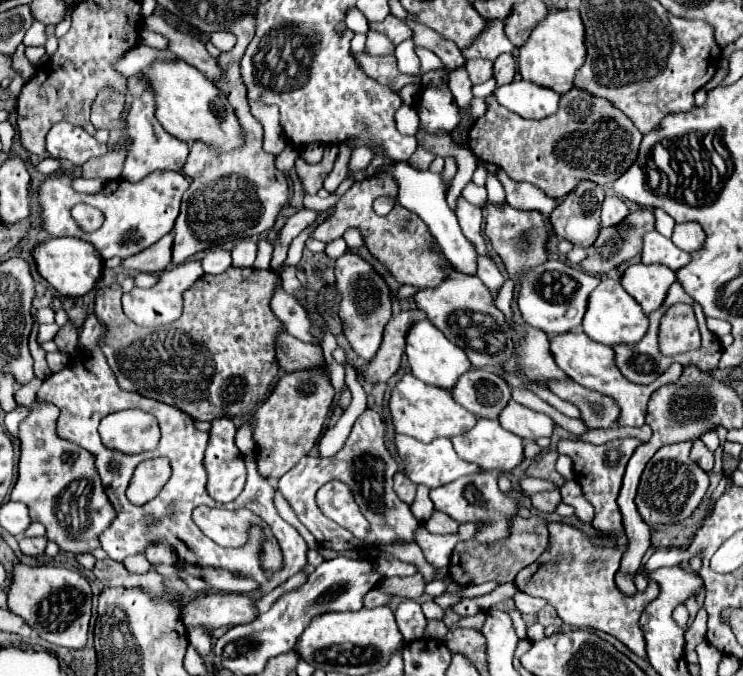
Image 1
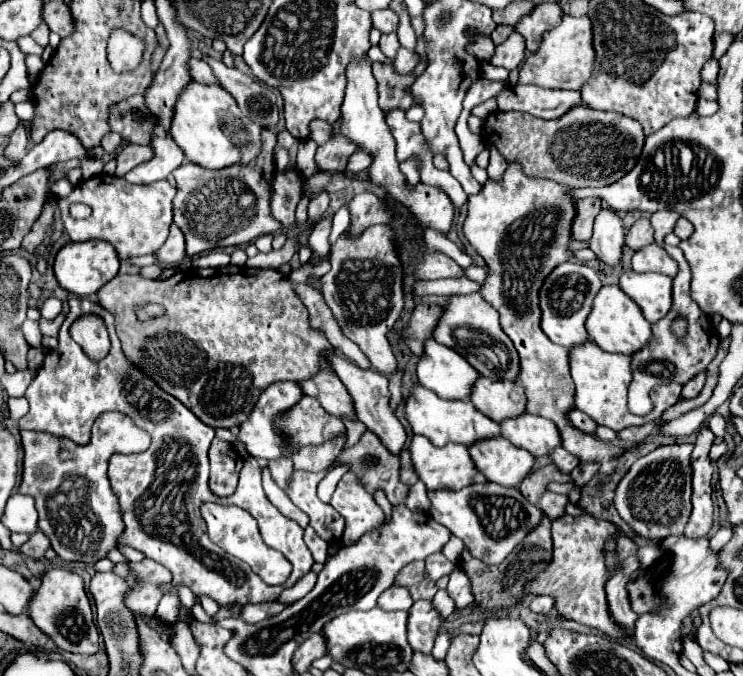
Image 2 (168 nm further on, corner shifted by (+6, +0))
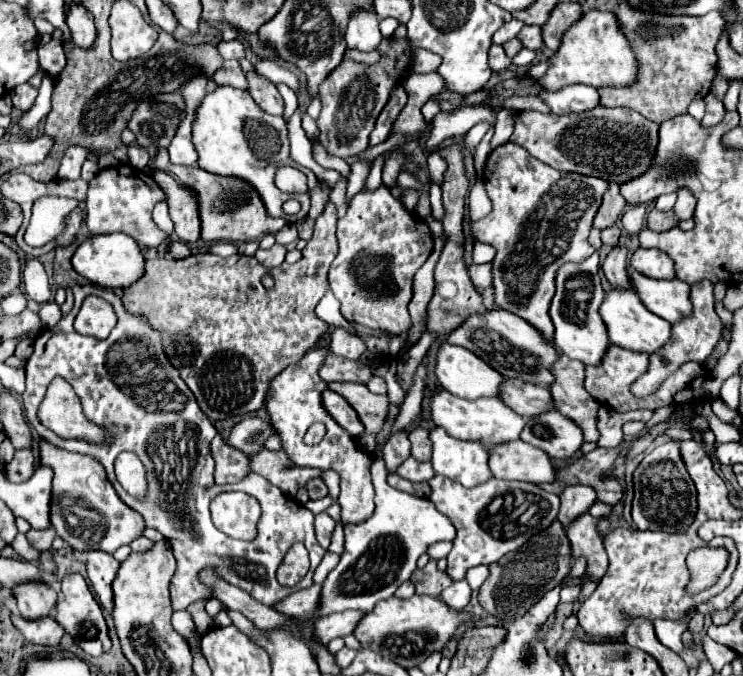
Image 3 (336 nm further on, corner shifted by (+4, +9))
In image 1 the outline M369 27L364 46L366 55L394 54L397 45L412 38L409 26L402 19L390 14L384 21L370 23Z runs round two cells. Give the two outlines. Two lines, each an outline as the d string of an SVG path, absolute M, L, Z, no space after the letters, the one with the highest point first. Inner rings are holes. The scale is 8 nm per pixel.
M390 14L384 21L370 23L369 27L372 31L386 35L390 39L390 43L393 43L393 46L412 38L409 26L406 26L402 19Z
M371 28L367 31L364 53L372 56L382 56L394 54L396 46L390 43L390 39L382 33L372 31Z

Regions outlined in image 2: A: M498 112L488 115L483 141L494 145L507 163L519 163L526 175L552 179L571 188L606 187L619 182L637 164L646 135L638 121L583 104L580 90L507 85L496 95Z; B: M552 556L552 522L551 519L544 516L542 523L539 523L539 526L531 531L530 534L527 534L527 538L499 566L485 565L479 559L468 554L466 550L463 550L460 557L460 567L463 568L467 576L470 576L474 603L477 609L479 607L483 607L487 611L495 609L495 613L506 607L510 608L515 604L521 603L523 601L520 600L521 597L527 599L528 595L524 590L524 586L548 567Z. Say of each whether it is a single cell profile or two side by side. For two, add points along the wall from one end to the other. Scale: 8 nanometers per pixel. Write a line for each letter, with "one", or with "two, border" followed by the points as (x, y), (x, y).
A: two, border (582, 104), (573, 106), (559, 118), (553, 119), (541, 118), (519, 110), (498, 112)
B: one

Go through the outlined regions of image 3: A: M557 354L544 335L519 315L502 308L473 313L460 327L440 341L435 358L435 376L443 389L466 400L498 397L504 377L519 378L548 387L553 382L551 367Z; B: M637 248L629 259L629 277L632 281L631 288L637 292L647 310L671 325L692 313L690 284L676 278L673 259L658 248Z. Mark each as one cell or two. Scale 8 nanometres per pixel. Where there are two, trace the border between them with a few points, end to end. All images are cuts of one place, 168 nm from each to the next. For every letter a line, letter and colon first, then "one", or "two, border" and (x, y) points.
A: two, border (444, 338), (449, 343), (461, 345), (469, 349), (503, 377)
B: two, border (629, 269), (634, 268), (638, 272), (651, 277), (675, 277)

